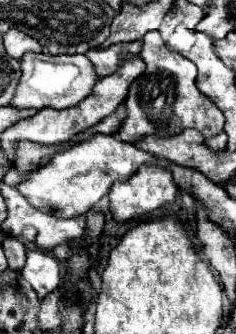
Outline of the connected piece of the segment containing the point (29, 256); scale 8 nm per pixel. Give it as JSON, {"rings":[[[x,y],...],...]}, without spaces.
{"rings":[[[38,249],[26,251],[26,265],[22,267],[22,277],[32,285],[36,295],[42,299],[60,285],[60,267],[58,259],[52,253]]]}

